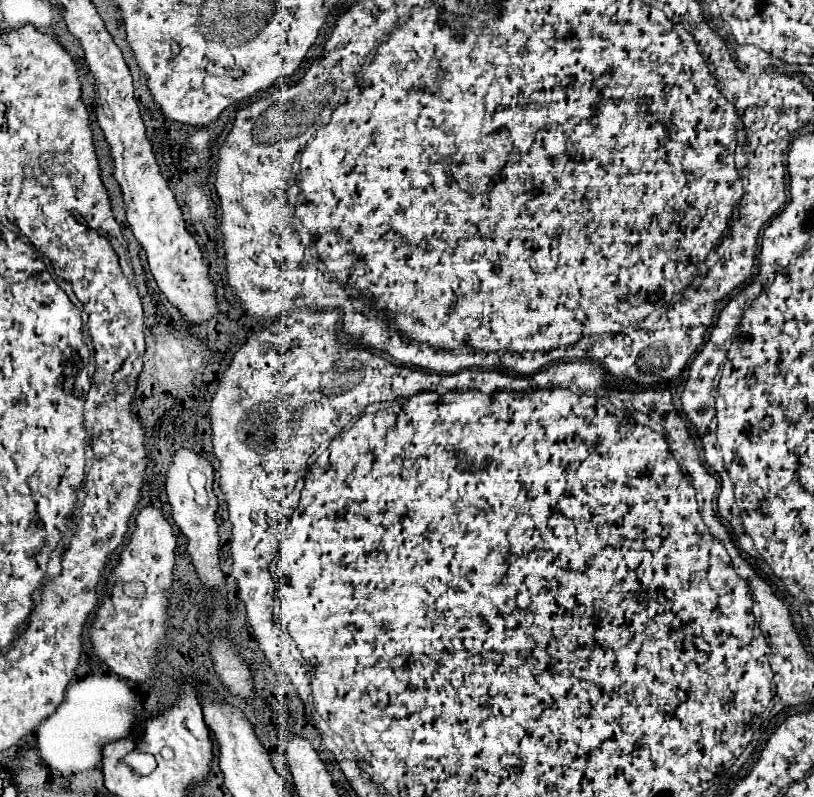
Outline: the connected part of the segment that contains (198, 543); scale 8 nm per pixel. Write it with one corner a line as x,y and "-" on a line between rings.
188,448
176,450
166,474
166,494
172,506
172,518
182,530
182,534
188,538
188,552
192,556
196,572
208,588
216,588
224,582
224,574
218,562
220,536
216,534
216,520
214,520
214,514
218,510
218,498
214,494
212,484
214,484
214,468
210,460
198,456

